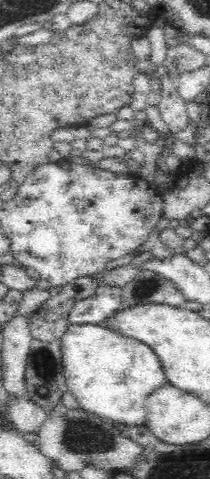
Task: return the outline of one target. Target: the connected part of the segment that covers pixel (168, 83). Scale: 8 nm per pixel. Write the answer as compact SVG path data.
M173 74L163 75L160 80L162 83L161 99L156 106L169 131L177 133L190 121L186 112L186 101L178 94L177 82L173 80Z

